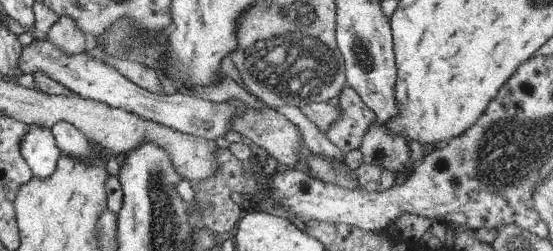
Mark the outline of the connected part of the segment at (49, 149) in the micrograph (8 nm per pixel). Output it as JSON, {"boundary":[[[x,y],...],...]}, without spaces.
{"boundary":[[[39,124],[28,126],[25,136],[19,142],[19,152],[29,166],[32,178],[37,180],[51,176],[60,154],[51,130]]]}

